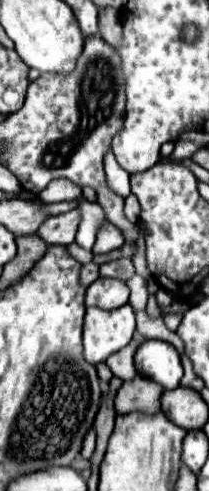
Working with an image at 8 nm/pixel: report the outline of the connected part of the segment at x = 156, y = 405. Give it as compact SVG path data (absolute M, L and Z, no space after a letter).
M136 374L132 380L124 380L114 396L114 408L118 414L128 412L148 412L154 414L160 410L160 396L164 388L140 374Z

